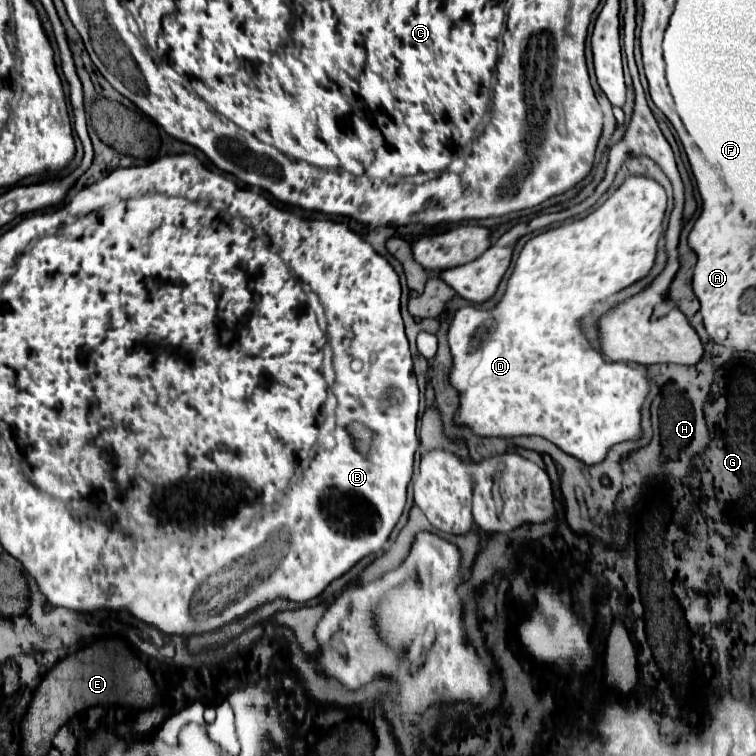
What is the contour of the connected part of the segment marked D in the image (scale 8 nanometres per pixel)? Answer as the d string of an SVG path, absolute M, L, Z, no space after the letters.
M628 176L622 186L602 204L598 206L594 212L590 212L586 218L580 220L564 220L564 222L554 222L550 226L546 226L539 231L535 231L526 239L524 246L520 250L514 266L514 272L508 280L506 286L506 294L502 296L502 300L492 308L492 310L478 310L474 306L464 306L458 308L452 316L450 328L448 328L448 346L452 346L452 368L450 368L450 386L456 388L460 392L460 404L458 410L454 414L454 424L458 428L470 428L472 434L480 436L480 438L514 438L514 436L540 436L550 440L552 444L556 444L562 452L574 456L576 460L592 466L592 464L600 464L606 454L610 452L612 446L626 442L626 440L640 440L642 438L642 428L640 428L640 410L644 400L650 394L650 380L636 368L624 364L624 362L612 362L612 366L608 366L608 360L594 350L594 346L590 344L590 340L584 336L582 330L582 320L596 308L596 304L610 300L612 296L616 296L620 290L632 286L634 282L644 280L654 264L656 264L656 250L658 250L658 240L664 236L664 214L666 214L666 206L668 206L668 196L666 190L648 176Z

